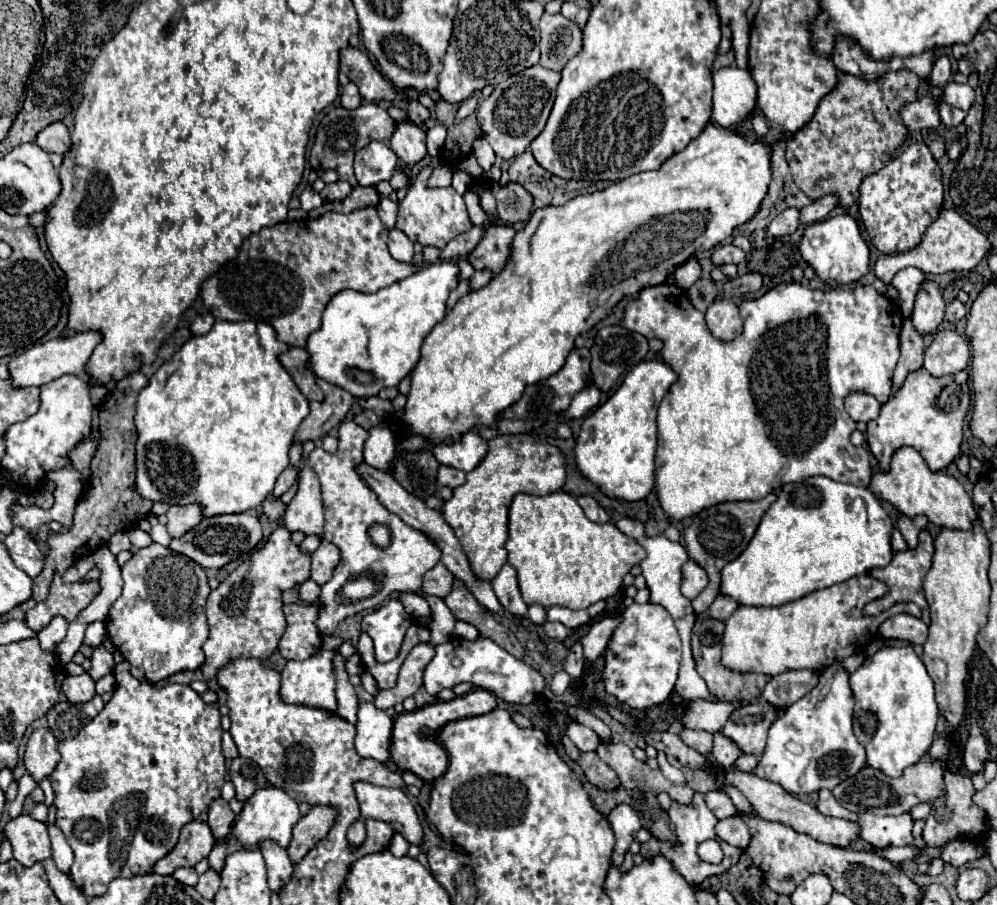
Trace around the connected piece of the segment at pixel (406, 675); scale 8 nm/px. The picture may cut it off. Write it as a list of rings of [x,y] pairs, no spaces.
[[[417,644],[405,658],[395,688],[379,692],[375,696],[375,706],[387,710],[393,708],[395,704],[401,704],[407,696],[413,696],[423,684],[423,668],[427,666],[427,660],[431,660],[433,654],[435,654],[433,644]]]

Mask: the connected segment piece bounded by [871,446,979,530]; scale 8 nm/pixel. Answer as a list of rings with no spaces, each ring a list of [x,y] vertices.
[[[899,448],[891,458],[889,472],[879,472],[871,480],[871,490],[883,500],[893,504],[905,516],[925,514],[929,522],[949,528],[949,530],[967,530],[979,518],[977,504],[965,492],[965,488],[945,472],[931,472],[921,454],[913,448]]]

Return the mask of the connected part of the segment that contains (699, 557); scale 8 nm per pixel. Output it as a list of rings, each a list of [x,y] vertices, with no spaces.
[[[767,494],[765,498],[755,500],[755,502],[721,502],[717,506],[711,506],[711,508],[699,512],[693,518],[693,522],[687,528],[685,538],[683,538],[685,548],[687,548],[689,558],[693,558],[697,564],[701,564],[705,568],[705,572],[709,574],[709,586],[693,600],[693,608],[695,608],[697,614],[705,612],[713,604],[715,596],[719,594],[719,572],[721,572],[721,568],[727,562],[735,560],[745,550],[745,546],[753,538],[763,514],[765,514],[765,510],[775,500],[777,500],[775,494]]]

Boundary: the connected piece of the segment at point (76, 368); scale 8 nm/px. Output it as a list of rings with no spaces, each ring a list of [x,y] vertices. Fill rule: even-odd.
[[[83,332],[83,334],[75,334],[73,338],[55,338],[43,344],[35,344],[29,350],[25,350],[23,354],[15,356],[7,368],[9,368],[9,380],[13,388],[29,388],[29,386],[43,386],[63,374],[75,374],[85,381],[89,380],[89,376],[83,372],[85,362],[89,360],[93,348],[101,342],[99,332]]]

